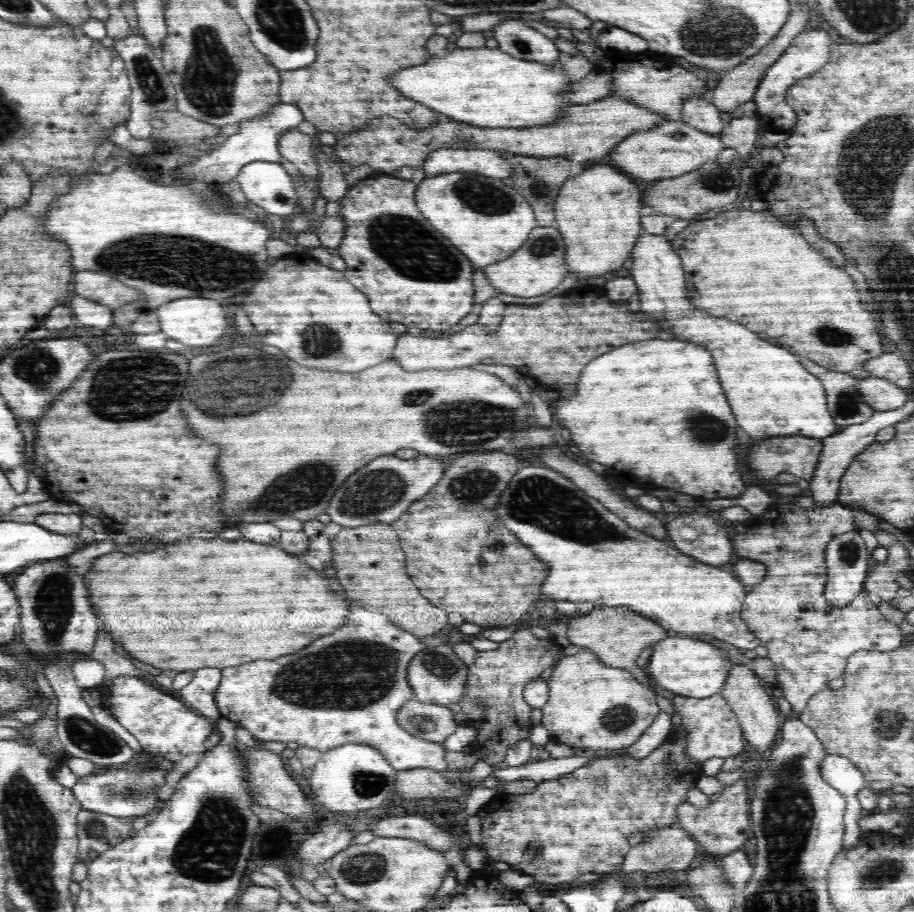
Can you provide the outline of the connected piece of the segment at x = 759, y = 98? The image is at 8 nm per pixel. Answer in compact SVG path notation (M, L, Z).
M817 27L813 30L802 31L795 36L790 46L775 60L763 74L758 83L753 101L756 104L757 113L755 119L759 122L761 128L765 131L790 132L796 124L797 116L795 114L780 114L778 104L786 102L786 91L801 78L810 76L819 71L829 59L833 44L830 43L830 37L825 29Z

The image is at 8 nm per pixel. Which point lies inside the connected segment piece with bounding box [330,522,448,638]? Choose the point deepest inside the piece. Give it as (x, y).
(369, 561)

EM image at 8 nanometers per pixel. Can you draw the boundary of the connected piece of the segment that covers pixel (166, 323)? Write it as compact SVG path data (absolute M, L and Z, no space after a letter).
M180 297L180 300L173 300L168 304L163 304L156 310L158 310L158 316L160 316L162 332L166 334L166 337L172 338L172 340L180 340L186 346L210 346L226 330L224 310L216 300Z

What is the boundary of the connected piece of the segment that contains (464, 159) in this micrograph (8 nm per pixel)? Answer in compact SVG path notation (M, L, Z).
M442 148L432 152L421 167L425 174L432 177L444 173L474 171L507 181L512 174L510 163L502 160L496 151L486 148Z

